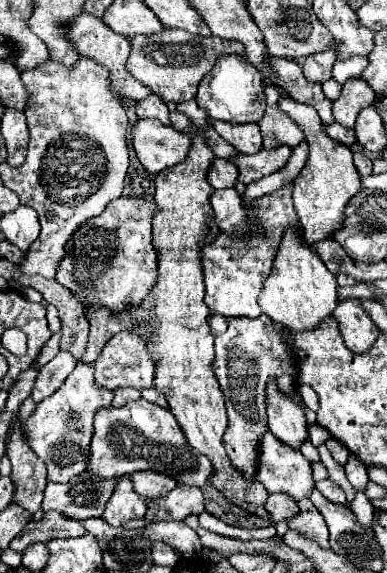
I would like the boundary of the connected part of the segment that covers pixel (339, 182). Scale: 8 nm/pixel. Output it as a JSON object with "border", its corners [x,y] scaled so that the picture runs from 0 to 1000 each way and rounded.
{"border":[[[731,155],[721,173],[721,190],[742,197],[788,232],[788,246],[798,253],[798,274],[778,302],[757,316],[757,354],[762,368],[783,400],[783,414],[793,424],[819,424],[850,414],[860,403],[876,400],[886,386],[886,368],[902,347],[933,330],[933,309],[912,288],[912,267],[902,257],[866,250],[835,229],[835,215],[809,187],[757,176]]]}

